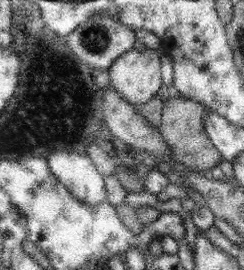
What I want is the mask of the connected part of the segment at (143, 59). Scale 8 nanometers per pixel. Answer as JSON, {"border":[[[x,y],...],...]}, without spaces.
{"border":[[[154,49],[129,50],[108,71],[110,85],[137,107],[150,103],[162,88],[160,52]]]}

